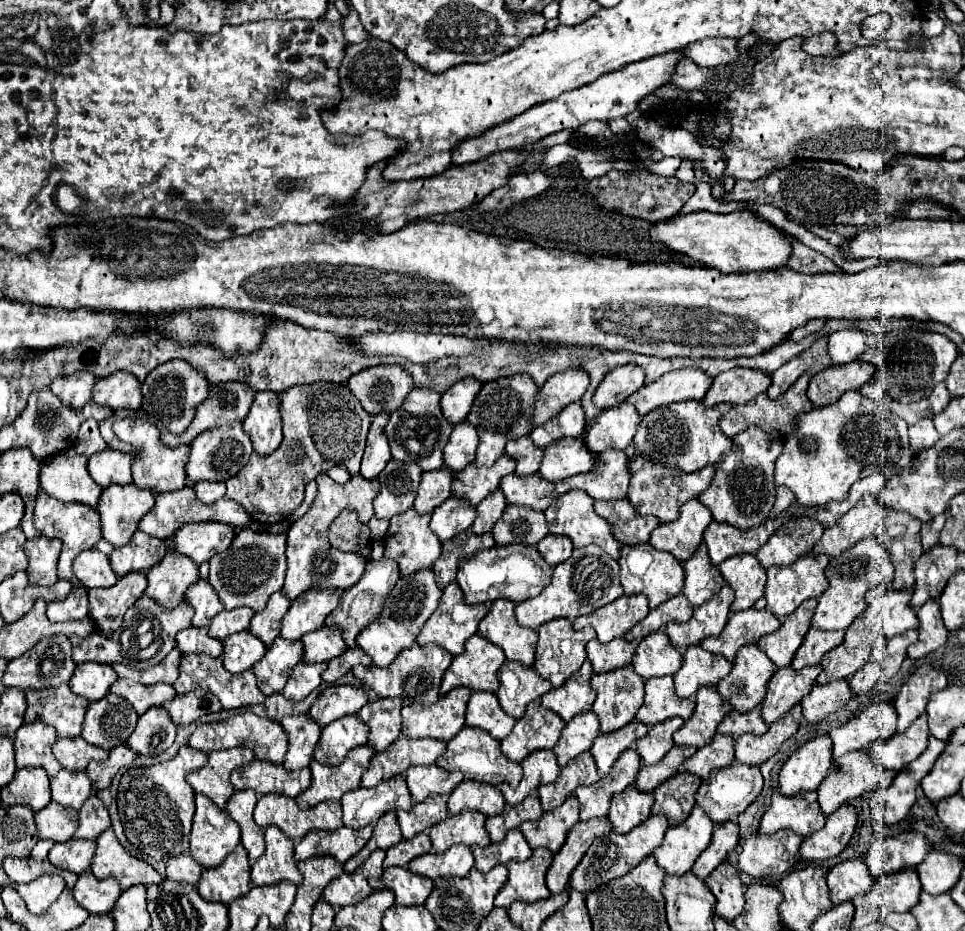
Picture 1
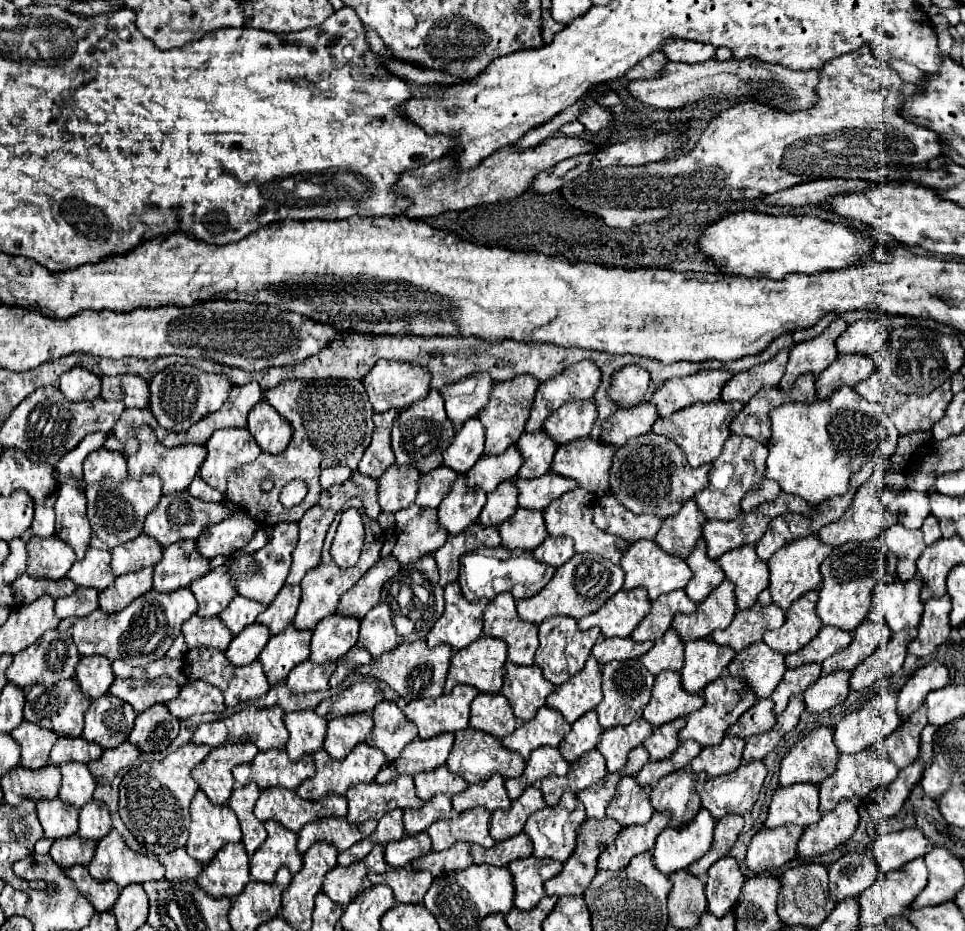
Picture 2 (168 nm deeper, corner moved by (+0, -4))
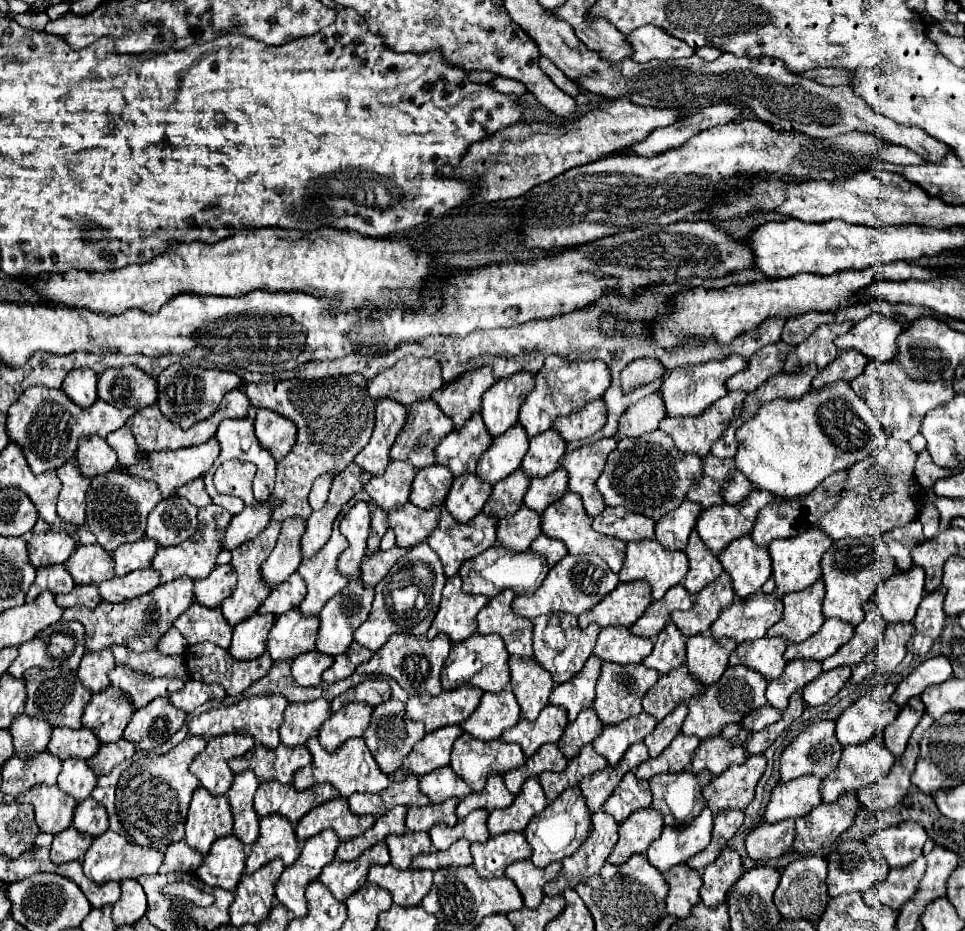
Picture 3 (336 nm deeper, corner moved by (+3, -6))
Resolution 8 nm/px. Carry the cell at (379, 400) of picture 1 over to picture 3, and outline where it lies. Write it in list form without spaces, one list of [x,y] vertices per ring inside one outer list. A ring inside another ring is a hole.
[[[409,355],[375,379],[369,379],[367,387],[377,401],[391,397],[399,403],[411,405],[429,399],[435,389],[441,389],[443,377],[437,359],[415,359]]]

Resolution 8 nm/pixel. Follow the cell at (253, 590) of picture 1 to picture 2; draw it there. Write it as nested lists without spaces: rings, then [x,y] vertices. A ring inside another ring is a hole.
[[[280,523],[274,527],[272,541],[264,549],[254,553],[254,557],[238,557],[236,561],[228,561],[228,565],[234,565],[234,581],[236,581],[238,593],[268,605],[278,595],[278,591],[282,589],[288,577],[290,563],[292,563],[290,555],[296,543],[298,543],[298,523]]]

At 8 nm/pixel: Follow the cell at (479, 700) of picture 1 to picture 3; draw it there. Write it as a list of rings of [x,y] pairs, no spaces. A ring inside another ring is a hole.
[[[505,689],[501,693],[483,693],[479,707],[463,721],[461,729],[481,741],[491,741],[515,723],[519,723],[519,705],[511,689]]]

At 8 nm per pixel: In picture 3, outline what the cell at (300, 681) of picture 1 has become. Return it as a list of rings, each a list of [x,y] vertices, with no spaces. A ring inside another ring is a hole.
[[[319,651],[303,653],[293,659],[293,665],[291,665],[293,679],[301,687],[317,687],[321,683],[321,673],[329,669],[331,663],[333,663],[333,657],[327,657]]]

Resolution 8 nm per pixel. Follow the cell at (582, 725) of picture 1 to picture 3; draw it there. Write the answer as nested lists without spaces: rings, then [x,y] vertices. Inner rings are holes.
[[[585,709],[579,713],[579,717],[565,727],[563,737],[559,739],[559,749],[567,759],[573,759],[587,743],[591,743],[595,737],[599,737],[603,729],[603,723],[595,715],[593,709]]]

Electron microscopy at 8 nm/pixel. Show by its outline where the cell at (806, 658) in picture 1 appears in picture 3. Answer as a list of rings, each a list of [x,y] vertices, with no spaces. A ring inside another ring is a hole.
[[[825,619],[823,627],[807,641],[799,645],[787,645],[783,659],[785,661],[793,661],[793,659],[823,661],[825,657],[833,655],[839,647],[843,647],[851,637],[853,637],[853,627],[849,623],[839,619]]]

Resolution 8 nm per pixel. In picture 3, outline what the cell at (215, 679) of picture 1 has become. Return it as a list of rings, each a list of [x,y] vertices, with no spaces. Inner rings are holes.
[[[205,641],[205,643],[197,643],[197,645],[189,645],[185,651],[185,659],[187,659],[187,669],[189,675],[195,681],[203,681],[203,683],[217,683],[225,689],[227,695],[241,695],[247,687],[251,687],[255,681],[259,681],[263,675],[267,675],[267,671],[271,669],[273,661],[267,653],[263,653],[257,659],[251,661],[237,661],[235,657],[229,655],[229,651]]]

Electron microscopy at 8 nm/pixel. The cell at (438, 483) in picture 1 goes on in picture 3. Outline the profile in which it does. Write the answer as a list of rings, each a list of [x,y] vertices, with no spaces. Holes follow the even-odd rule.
[[[431,465],[419,469],[413,481],[409,501],[421,509],[431,509],[433,505],[441,505],[445,501],[447,491],[451,489],[453,473],[449,467]]]

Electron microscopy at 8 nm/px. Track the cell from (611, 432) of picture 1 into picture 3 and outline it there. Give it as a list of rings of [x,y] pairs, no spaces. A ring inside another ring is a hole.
[[[659,393],[643,397],[635,405],[631,405],[619,419],[617,437],[639,437],[643,433],[655,431],[659,421],[665,417],[665,405]]]

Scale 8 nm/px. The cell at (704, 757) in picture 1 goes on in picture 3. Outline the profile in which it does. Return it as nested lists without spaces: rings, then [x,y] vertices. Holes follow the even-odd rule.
[[[727,725],[721,735],[705,739],[691,761],[691,771],[699,773],[707,769],[713,775],[721,775],[733,763],[743,763],[745,755],[745,741],[749,739],[749,731],[741,725]]]

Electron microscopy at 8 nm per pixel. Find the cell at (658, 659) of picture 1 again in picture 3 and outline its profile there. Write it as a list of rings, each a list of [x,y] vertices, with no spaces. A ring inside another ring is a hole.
[[[669,621],[667,627],[659,633],[651,655],[643,659],[643,665],[653,667],[659,671],[659,675],[663,675],[675,667],[681,667],[683,663],[685,663],[685,637]],[[679,653],[681,653],[681,657],[679,657]]]

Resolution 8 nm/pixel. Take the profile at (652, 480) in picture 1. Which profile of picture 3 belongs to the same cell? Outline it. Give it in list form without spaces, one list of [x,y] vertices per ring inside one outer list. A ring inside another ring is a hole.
[[[657,429],[641,437],[621,439],[617,449],[607,457],[607,465],[597,481],[597,489],[601,491],[605,505],[625,507],[627,511],[659,521],[663,515],[679,507],[689,487],[699,481],[699,475],[703,475],[703,461],[697,455],[681,453],[673,439]]]

